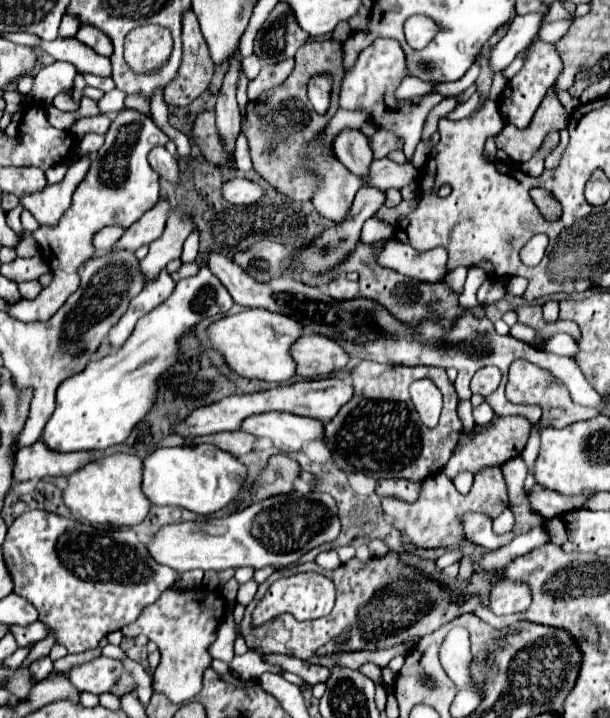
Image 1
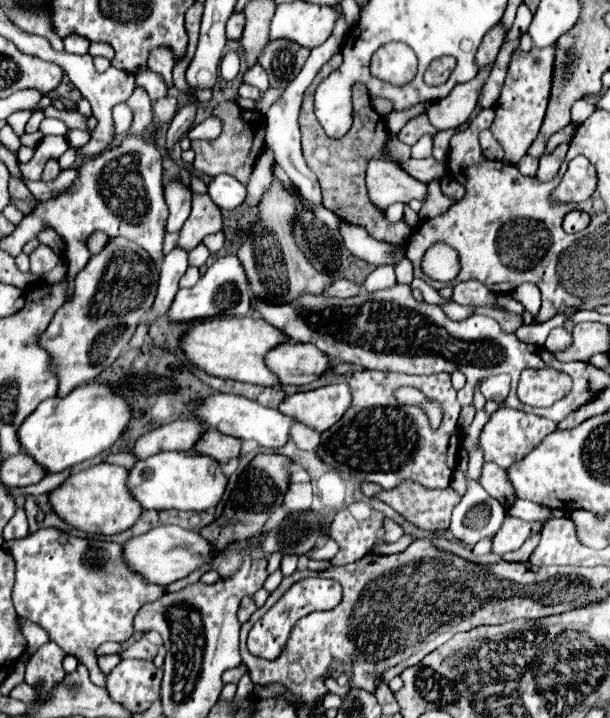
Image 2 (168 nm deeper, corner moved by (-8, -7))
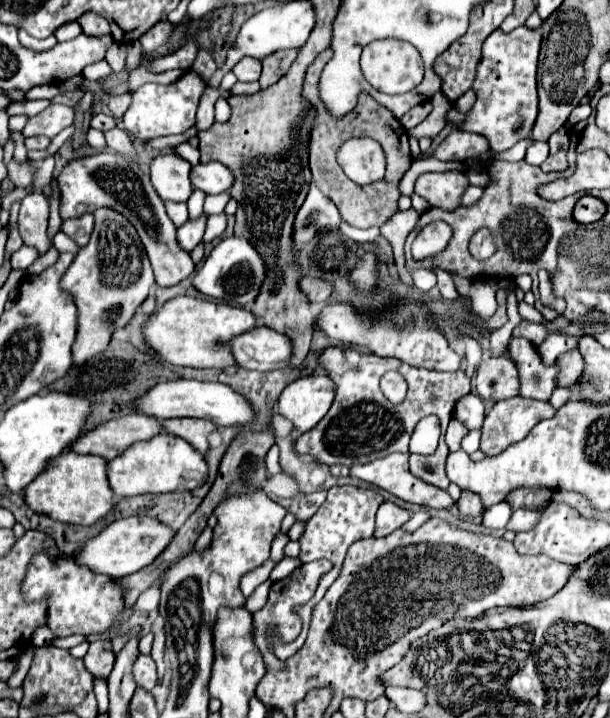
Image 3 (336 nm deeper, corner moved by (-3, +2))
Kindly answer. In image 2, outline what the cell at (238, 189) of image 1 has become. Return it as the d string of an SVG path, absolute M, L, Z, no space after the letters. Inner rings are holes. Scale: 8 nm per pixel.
M219 174L209 182L211 200L225 210L235 210L247 198L247 188L229 174Z

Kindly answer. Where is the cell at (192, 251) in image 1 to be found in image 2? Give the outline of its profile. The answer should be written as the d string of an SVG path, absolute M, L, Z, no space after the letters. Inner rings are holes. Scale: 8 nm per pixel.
M217 232L217 234L207 236L207 238L203 240L203 244L209 248L209 252L219 252L219 250L223 248L223 240L225 240L223 232Z

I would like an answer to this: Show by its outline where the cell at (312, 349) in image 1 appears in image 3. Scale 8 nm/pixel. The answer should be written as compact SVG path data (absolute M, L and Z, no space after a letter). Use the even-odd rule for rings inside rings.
M256 325L230 339L230 351L236 365L254 371L272 371L290 367L292 343L264 325Z

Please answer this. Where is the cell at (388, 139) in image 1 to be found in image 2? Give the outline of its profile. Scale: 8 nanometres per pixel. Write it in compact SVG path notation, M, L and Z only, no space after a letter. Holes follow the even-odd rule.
M425 114L413 118L405 128L401 128L401 132L397 134L401 142L405 142L407 146L413 146L423 134L431 134L435 136L439 131L436 128L433 128L427 120L425 120Z

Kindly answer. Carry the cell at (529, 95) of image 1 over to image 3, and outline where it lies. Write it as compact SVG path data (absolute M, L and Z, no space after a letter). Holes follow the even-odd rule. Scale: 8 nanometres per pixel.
M516 27L510 33L496 29L482 45L482 57L476 67L476 79L472 89L478 95L474 107L468 113L450 109L446 121L462 131L484 135L492 151L506 151L522 139L530 137L538 115L538 93L536 93L536 67L540 53L542 33L540 29Z

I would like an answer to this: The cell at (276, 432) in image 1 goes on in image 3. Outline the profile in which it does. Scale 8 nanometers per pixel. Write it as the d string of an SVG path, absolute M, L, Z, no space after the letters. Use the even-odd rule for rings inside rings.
M176 379L158 383L140 397L132 401L132 409L136 413L154 417L158 421L172 419L172 417L200 417L208 419L214 425L248 425L252 421L252 409L250 403L244 403L242 395L236 395L230 387L224 387L224 383L200 383L200 381L188 381L188 379Z

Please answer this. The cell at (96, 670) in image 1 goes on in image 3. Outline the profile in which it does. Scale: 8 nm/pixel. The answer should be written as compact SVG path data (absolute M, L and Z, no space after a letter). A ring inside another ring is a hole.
M140 655L140 659L136 661L136 667L134 667L134 679L136 679L136 685L144 687L146 691L152 691L152 687L156 685L156 679L158 679L158 671L156 671L156 663L150 655Z

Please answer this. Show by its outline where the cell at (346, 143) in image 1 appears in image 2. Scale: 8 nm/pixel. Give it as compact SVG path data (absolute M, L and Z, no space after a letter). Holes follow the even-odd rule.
M371 158L367 164L367 192L369 200L377 210L387 210L395 202L407 204L417 198L423 200L427 194L427 184L413 180L399 164L389 160Z

